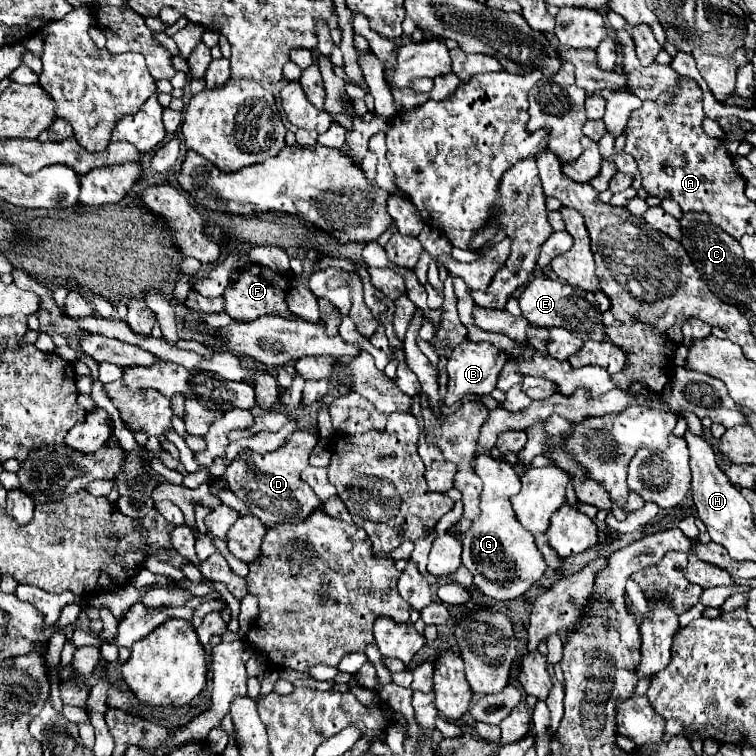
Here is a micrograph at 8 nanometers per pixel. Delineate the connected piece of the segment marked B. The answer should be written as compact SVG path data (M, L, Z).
M459 343L447 363L447 373L449 373L449 383L447 383L447 393L443 403L453 405L461 401L465 395L487 395L495 389L499 371L507 363L505 353L499 347L493 347L491 343Z

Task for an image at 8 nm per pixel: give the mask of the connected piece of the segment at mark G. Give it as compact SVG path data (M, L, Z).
M485 453L475 457L475 473L483 481L481 515L463 535L463 565L471 571L475 587L495 601L513 601L523 597L545 573L545 561L535 545L535 539L525 531L511 507L509 497L519 493L521 481L513 465L503 459L493 459Z

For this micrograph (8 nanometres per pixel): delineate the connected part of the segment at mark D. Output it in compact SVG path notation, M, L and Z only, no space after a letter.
M295 431L289 441L285 441L277 451L267 455L257 455L255 451L251 451L251 461L243 461L243 457L237 457L227 467L225 475L229 479L231 491L243 503L247 503L247 507L263 521L265 527L273 527L279 523L301 523L313 511L323 507L315 491L301 479L301 471L309 465L307 459L315 443L317 435L313 431Z

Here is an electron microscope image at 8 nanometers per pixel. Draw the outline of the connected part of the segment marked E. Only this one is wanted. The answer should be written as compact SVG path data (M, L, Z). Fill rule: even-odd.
M533 277L533 281L525 287L525 291L519 297L519 305L523 311L523 317L531 321L533 325L541 327L563 327L563 329L573 329L583 341L595 339L603 341L605 339L605 325L601 311L597 307L595 295L593 293L573 293L577 289L571 289L571 285L563 285L559 281L551 281L545 277Z

